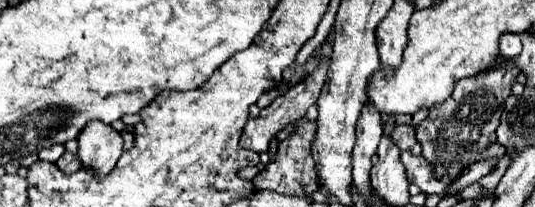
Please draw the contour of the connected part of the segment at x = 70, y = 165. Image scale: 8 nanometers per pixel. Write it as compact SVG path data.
M63 153L59 159L57 159L57 163L55 163L63 173L75 173L75 171L79 171L81 169L81 163L79 163L79 159L77 159L77 155L73 155L73 153Z

